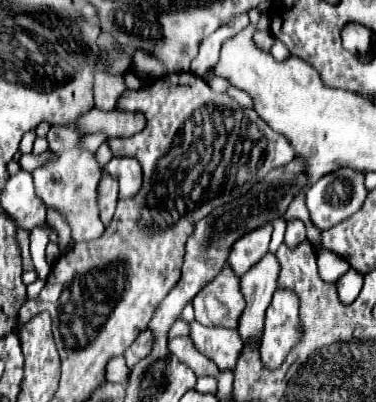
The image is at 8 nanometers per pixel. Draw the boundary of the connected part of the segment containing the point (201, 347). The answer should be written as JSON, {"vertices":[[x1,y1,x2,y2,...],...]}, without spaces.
{"vertices":[[195,320,189,325,191,326,191,340,195,348,207,358,211,358,219,370,233,372,237,366,239,354,243,350,237,329,214,327,214,330,208,330]]}

